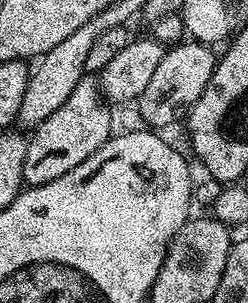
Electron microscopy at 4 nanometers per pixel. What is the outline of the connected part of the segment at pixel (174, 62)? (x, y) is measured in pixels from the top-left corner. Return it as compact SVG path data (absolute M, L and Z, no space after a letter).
M184 41L166 48L161 57L161 65L153 73L145 93L137 101L139 115L146 126L151 129L171 127L174 123L182 124L191 112L191 106L205 93L205 85L209 85L209 77L213 77L213 69L217 55L208 44L194 41Z

